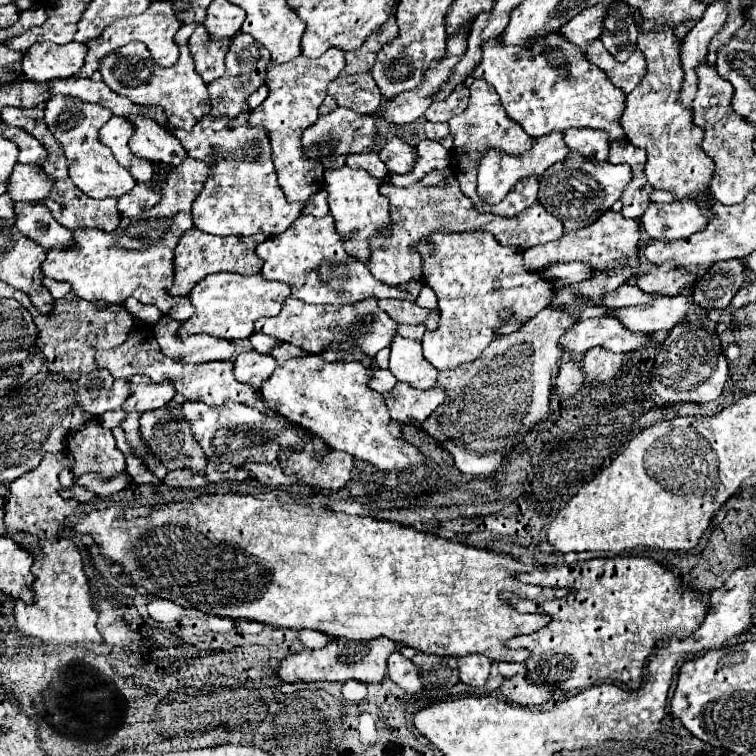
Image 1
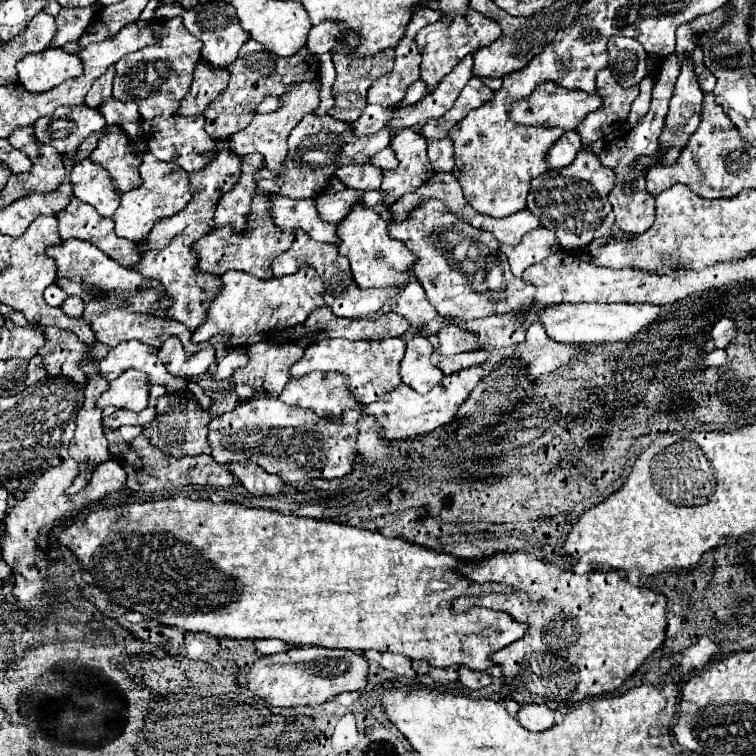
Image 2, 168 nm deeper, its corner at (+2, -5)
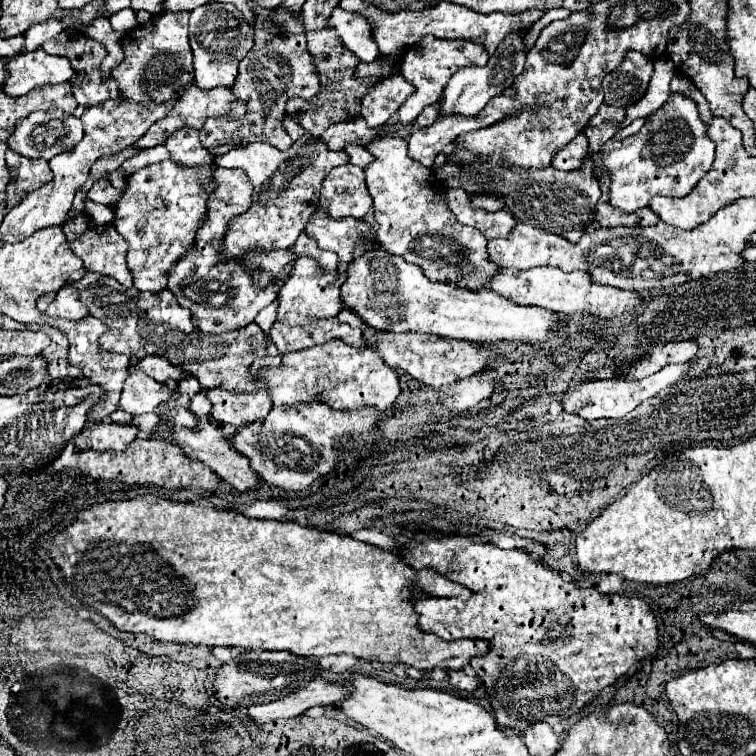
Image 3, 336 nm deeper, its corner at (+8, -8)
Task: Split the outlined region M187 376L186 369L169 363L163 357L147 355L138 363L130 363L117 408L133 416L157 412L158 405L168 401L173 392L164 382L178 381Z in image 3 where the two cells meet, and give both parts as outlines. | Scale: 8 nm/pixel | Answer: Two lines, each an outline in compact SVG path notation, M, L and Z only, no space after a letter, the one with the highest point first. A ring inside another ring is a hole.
M147 355L147 357L141 359L138 362L138 368L141 368L142 372L158 382L178 381L188 376L186 369L175 366L157 355Z
M137 362L130 363L130 372L122 385L117 408L133 416L157 412L158 405L168 401L172 392L164 382L154 381L142 372Z

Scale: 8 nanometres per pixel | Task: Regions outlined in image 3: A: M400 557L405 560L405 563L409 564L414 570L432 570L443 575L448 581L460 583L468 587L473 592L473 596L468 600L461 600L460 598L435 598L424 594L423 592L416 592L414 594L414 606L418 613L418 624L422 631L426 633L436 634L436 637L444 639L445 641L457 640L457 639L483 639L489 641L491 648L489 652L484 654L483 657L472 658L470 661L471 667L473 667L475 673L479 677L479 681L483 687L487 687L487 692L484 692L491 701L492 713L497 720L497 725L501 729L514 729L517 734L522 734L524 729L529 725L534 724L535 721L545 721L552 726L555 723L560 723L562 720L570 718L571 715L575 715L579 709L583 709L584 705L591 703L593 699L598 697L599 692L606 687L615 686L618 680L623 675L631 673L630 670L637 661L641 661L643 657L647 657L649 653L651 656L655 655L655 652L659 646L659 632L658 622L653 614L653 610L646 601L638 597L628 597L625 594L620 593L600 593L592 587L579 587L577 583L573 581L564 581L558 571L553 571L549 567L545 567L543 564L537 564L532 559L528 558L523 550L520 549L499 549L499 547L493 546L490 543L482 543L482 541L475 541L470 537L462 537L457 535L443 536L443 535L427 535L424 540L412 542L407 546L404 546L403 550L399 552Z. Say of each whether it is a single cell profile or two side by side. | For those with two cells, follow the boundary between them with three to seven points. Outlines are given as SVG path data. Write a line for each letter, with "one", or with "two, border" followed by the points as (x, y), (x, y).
A: one

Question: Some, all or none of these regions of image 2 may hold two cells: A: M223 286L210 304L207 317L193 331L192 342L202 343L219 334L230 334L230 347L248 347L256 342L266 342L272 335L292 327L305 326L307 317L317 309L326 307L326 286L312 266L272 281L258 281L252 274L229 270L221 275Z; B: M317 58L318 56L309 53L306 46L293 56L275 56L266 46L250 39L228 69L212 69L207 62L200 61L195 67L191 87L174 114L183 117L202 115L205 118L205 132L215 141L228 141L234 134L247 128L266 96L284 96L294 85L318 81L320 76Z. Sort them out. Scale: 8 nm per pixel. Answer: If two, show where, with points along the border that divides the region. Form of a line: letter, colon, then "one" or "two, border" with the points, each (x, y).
A: one
B: two, border (228, 69), (229, 79), (226, 88), (202, 112), (202, 115)

